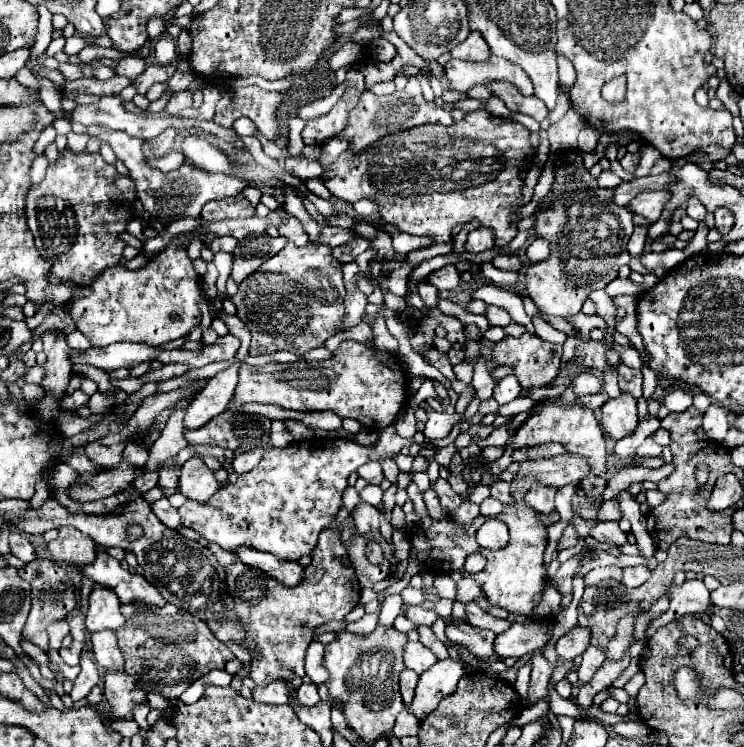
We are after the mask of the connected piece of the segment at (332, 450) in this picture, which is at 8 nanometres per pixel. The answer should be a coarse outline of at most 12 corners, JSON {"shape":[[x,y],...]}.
{"shape":[[327,437],[265,451],[185,527],[225,551],[297,561],[333,523],[349,475],[411,444]]}

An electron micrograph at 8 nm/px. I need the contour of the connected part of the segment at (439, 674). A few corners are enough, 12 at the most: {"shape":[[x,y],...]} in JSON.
{"shape":[[437,661],[421,673],[409,711],[419,721],[455,693],[463,663]]}

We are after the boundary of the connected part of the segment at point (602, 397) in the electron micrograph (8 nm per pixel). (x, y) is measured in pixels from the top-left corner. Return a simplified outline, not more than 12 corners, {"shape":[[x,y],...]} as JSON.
{"shape":[[605,391],[597,395],[585,395],[577,401],[591,411],[597,411],[609,395]]}

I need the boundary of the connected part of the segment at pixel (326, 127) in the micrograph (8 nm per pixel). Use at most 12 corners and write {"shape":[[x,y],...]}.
{"shape":[[347,73],[349,87],[325,117],[307,121],[303,143],[323,143],[347,127],[365,91],[363,73]]}

